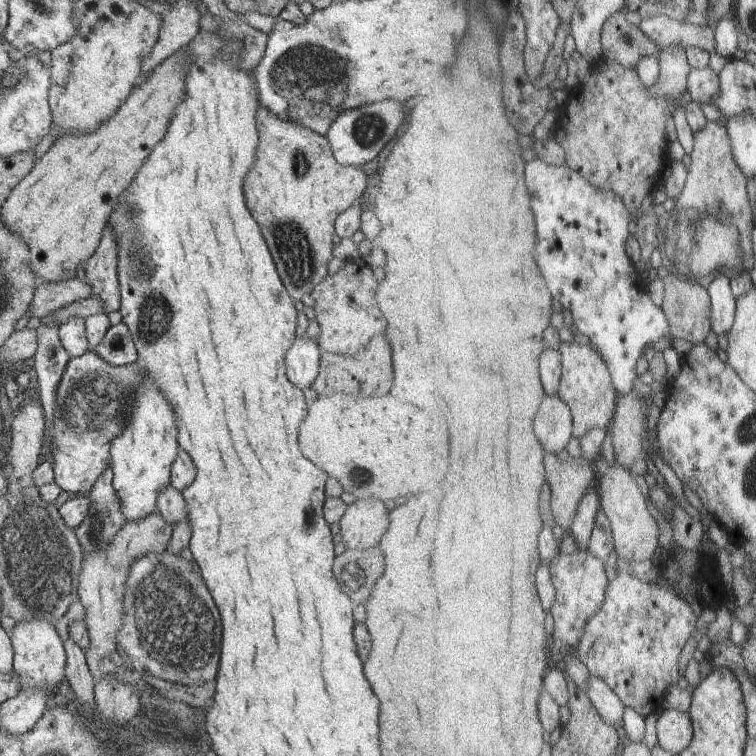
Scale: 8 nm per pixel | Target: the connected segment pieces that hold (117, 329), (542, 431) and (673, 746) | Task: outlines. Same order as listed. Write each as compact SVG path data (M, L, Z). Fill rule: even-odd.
M123 322L112 325L94 351L110 365L127 365L139 360L131 330Z
M547 394L538 416L538 436L550 453L558 455L570 446L575 437L575 412L561 396Z
M665 710L658 719L660 746L677 755L690 748L695 739L695 720L691 713Z

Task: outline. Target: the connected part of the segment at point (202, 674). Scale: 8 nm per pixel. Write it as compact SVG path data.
M166 551L144 555L129 567L123 600L124 624L121 632L117 633L117 645L124 648L138 675L158 677L182 686L204 685L204 682L216 678L222 640L220 618L202 576L192 572L192 566L192 562L186 562L179 554Z

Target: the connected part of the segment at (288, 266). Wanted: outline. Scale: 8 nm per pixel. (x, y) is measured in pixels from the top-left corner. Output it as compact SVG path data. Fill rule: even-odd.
M260 108L258 112L258 132L260 148L256 152L256 166L248 174L248 180L244 184L248 208L264 232L264 238L276 262L276 270L288 294L294 300L302 300L308 294L312 296L315 288L326 278L328 262L333 258L332 240L335 235L336 219L354 203L367 199L368 180L361 167L349 167L336 162L326 136L319 135L298 123L282 122L264 108Z

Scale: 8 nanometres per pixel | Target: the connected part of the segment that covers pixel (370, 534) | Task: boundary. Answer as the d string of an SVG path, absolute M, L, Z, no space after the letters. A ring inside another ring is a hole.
M358 497L352 505L348 505L344 516L339 520L341 535L352 548L366 550L380 542L384 532L388 530L388 510L382 502L371 497Z

